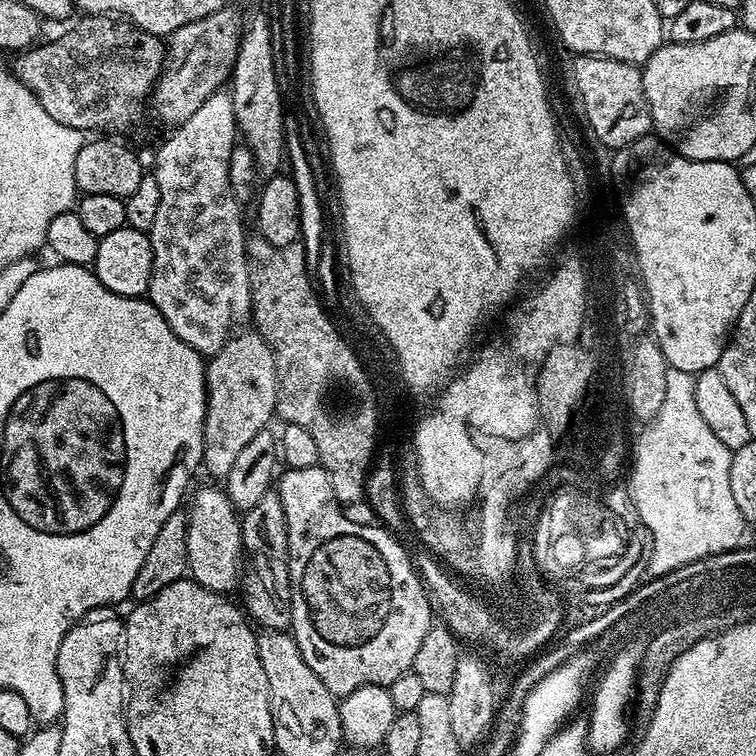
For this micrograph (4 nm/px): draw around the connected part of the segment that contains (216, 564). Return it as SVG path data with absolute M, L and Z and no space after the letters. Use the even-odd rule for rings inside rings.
M200 488L193 491L192 505L186 508L188 529L186 530L186 550L188 551L188 572L197 584L211 592L232 594L242 584L244 571L244 539L240 523L241 513L233 506L227 491L220 488Z

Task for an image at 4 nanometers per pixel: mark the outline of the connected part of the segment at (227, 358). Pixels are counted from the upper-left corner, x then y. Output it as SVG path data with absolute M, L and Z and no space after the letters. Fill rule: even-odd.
M255 330L241 331L233 335L222 346L222 350L209 357L205 365L205 384L207 386L207 410L203 424L203 458L201 460L204 470L214 478L227 479L230 469L238 458L239 451L243 449L262 431L275 417L277 402L277 372L273 352L270 350L264 337Z

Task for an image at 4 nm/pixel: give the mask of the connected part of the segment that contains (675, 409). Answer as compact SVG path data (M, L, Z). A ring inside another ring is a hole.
M669 368L666 374L666 399L662 401L662 410L658 411L647 433L643 435L637 457L633 491L640 512L643 513L642 522L649 527L653 536L652 547L646 556L648 572L652 578L663 578L671 572L687 568L696 560L705 560L708 556L728 552L745 543L746 521L730 491L730 462L733 452L722 446L722 442L718 442L718 438L706 426L702 414L698 414L698 406L694 402L695 381L693 373Z

